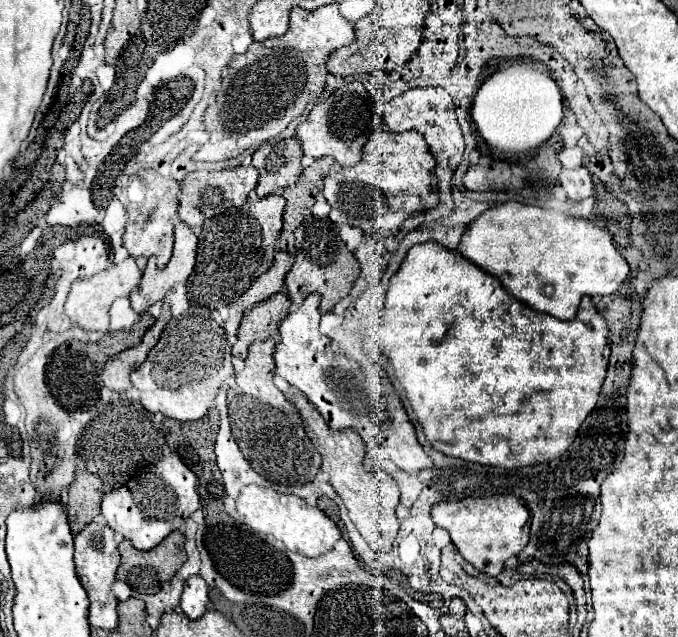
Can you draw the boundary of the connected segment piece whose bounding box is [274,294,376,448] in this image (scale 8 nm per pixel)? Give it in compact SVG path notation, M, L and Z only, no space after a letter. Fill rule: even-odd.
M306 296L306 300L298 308L290 310L288 316L280 322L280 342L276 344L274 352L276 374L282 376L294 388L298 388L316 406L316 410L322 414L322 418L332 430L356 428L360 438L368 440L366 448L372 448L372 440L376 440L376 424L372 424L372 410L364 372L358 372L358 364L354 360L332 352L330 340L318 332L318 302L320 296Z

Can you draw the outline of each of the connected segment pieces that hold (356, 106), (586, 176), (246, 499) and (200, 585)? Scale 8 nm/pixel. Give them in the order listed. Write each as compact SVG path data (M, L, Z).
M346 82L342 88L334 90L326 100L316 104L302 124L296 128L296 138L300 140L300 146L306 156L322 158L330 156L340 166L352 166L360 160L360 150L368 136L376 132L382 126L382 110L372 100L368 90L362 86L362 82Z
M576 168L576 170L564 170L560 174L560 186L568 194L570 200L584 200L592 196L594 192L594 182L592 176L586 168Z
M248 484L242 488L238 496L238 514L240 514L240 520L246 520L248 528L256 532L272 534L278 540L282 540L288 550L310 558L328 552L342 536L336 522L332 522L320 508L308 506L302 498L294 494L282 494L258 484Z
M194 574L184 582L184 592L180 598L180 608L186 616L190 616L192 620L196 620L198 616L202 616L210 606L208 600L208 586L204 582L202 576Z

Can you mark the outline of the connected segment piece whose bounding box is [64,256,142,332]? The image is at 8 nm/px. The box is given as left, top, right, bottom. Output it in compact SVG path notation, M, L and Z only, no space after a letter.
M126 258L124 262L120 264L112 264L110 268L106 268L104 272L98 272L90 278L80 278L76 280L72 286L70 286L70 292L68 292L68 298L66 298L66 304L64 304L64 312L66 316L72 320L72 324L84 328L84 330L100 330L100 332L106 332L108 330L108 308L110 304L120 298L120 296L128 296L136 284L140 282L140 276L142 276L142 270L136 266L134 258Z

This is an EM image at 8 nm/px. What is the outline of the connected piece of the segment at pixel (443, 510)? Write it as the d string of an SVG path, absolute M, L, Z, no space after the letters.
M510 494L468 497L438 502L432 506L432 520L438 528L446 528L456 550L480 572L498 576L510 556L518 556L528 544L530 512L522 500Z

